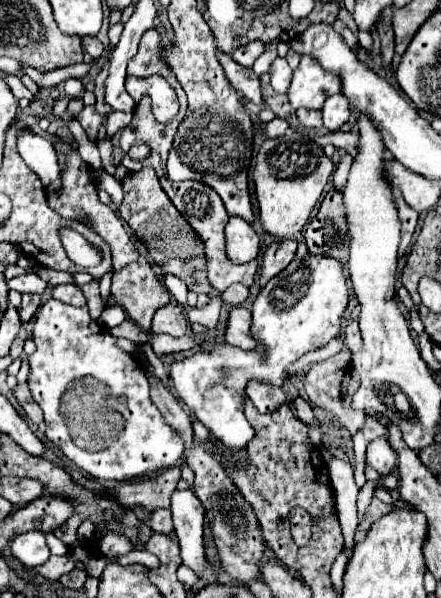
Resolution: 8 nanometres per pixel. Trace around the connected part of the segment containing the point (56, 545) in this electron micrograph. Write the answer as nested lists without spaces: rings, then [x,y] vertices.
[[[52,533],[46,535],[46,541],[48,541],[48,547],[50,547],[50,551],[52,551],[54,555],[68,555],[68,553],[70,553],[70,547],[64,545],[60,539],[56,539]]]

